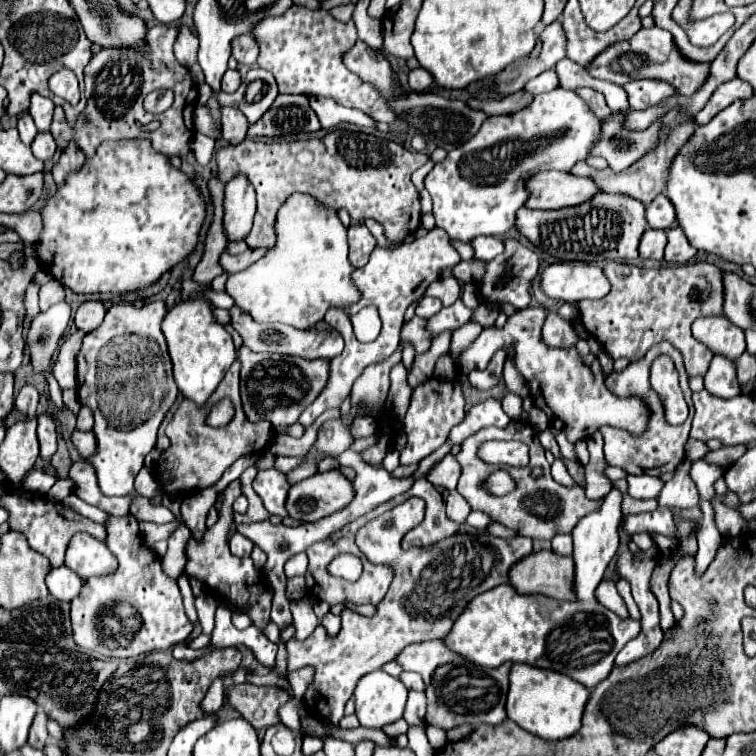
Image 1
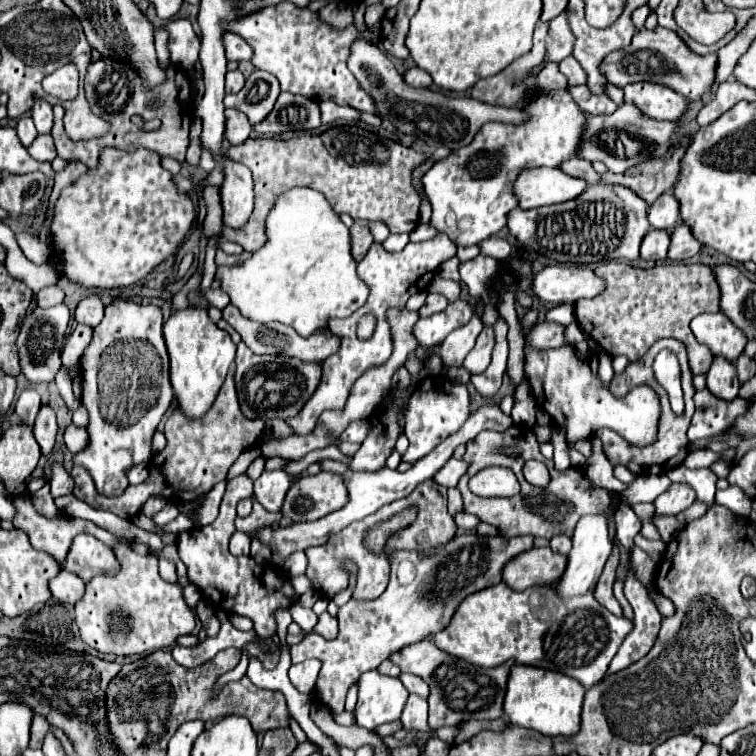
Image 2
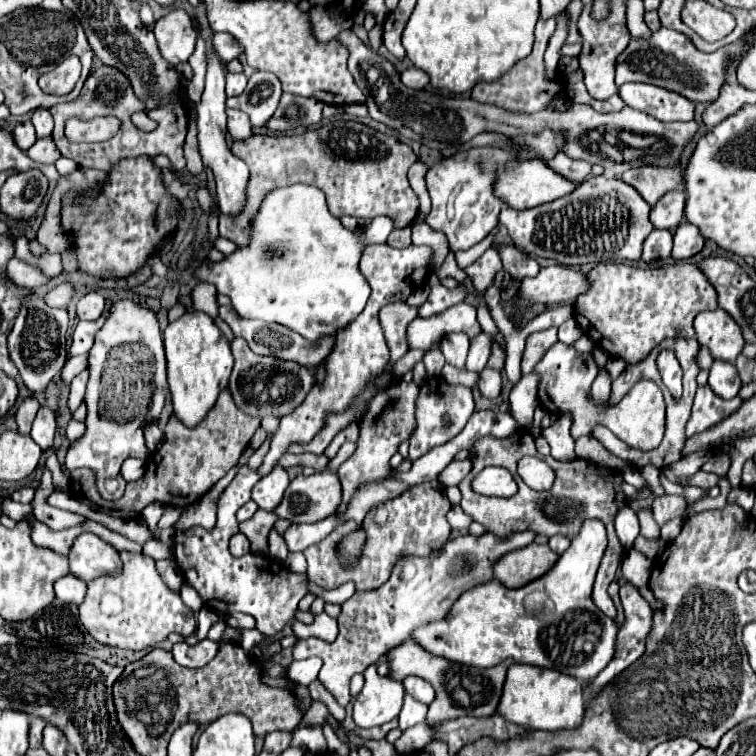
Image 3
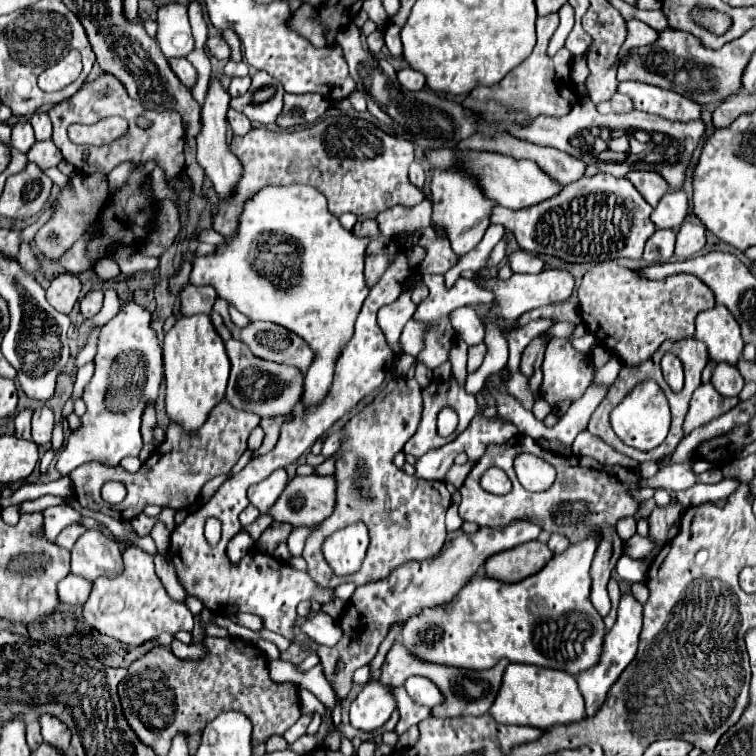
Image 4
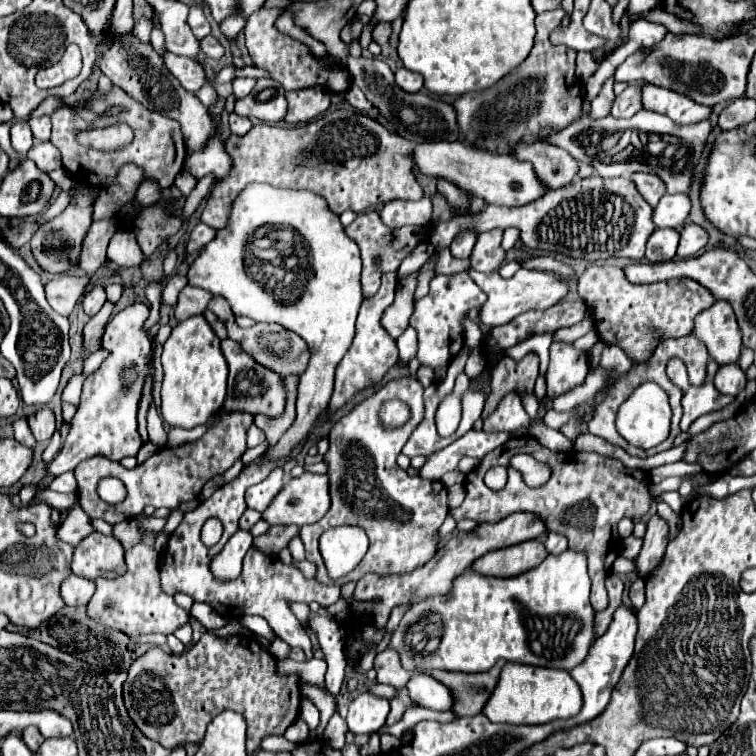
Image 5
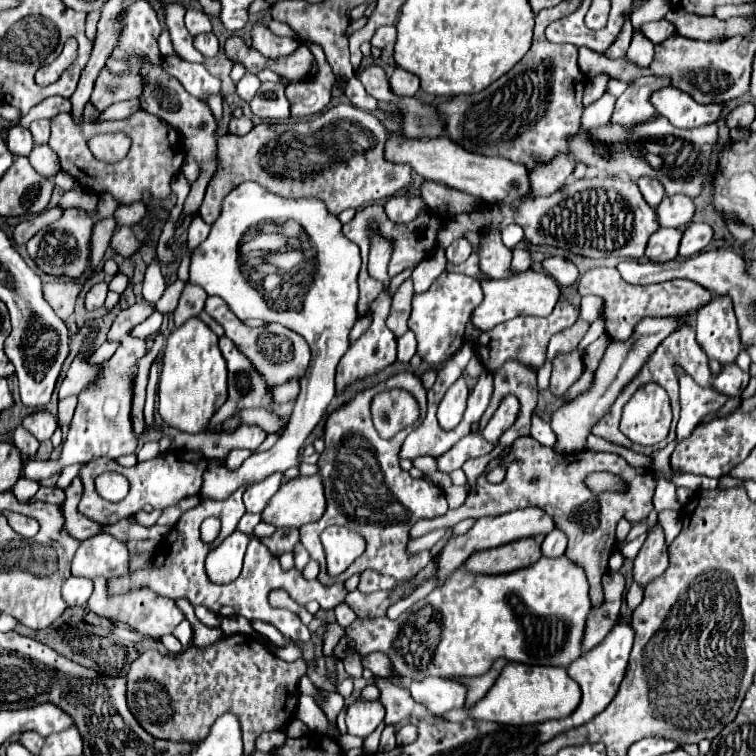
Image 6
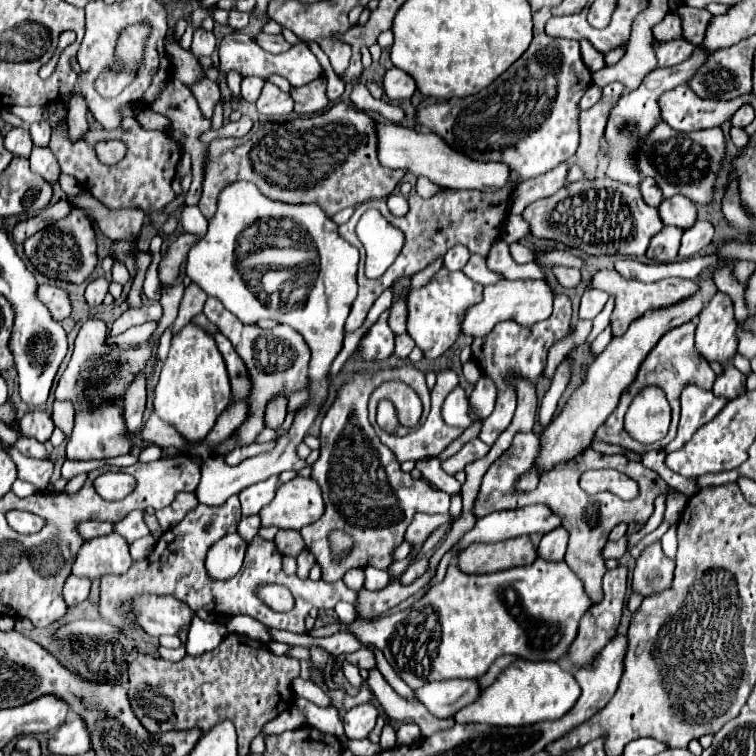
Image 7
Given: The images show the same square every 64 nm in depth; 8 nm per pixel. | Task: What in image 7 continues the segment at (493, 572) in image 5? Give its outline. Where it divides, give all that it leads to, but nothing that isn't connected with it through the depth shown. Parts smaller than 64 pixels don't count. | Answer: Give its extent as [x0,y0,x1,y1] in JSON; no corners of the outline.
[458,536,538,574]

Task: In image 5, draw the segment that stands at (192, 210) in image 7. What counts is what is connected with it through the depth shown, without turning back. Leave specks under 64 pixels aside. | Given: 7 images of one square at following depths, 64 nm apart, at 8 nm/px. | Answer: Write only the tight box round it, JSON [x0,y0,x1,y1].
[188,222,216,252]

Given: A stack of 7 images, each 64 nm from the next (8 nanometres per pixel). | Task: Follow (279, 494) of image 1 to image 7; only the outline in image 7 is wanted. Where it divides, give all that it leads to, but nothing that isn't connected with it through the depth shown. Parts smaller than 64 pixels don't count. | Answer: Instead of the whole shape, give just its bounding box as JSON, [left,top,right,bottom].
[238,476,278,516]

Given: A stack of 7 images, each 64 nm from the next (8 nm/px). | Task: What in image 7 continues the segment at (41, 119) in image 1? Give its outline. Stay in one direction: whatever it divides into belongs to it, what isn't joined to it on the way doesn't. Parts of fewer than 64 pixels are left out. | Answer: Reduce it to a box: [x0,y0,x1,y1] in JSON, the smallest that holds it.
[30,120,50,146]

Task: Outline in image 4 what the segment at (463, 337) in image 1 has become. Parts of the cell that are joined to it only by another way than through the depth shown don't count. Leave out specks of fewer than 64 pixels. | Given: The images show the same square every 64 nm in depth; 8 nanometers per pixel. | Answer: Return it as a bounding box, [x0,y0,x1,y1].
[450,340,466,386]

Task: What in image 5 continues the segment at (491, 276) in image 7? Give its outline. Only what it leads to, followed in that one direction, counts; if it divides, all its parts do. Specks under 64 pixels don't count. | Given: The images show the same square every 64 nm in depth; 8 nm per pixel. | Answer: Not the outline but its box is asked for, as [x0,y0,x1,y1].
[434,248,468,274]

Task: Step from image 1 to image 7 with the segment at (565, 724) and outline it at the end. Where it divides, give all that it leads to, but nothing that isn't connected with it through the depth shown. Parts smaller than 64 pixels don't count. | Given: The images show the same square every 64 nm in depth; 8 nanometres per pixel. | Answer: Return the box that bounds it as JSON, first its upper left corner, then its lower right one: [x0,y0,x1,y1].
[454,660,580,726]

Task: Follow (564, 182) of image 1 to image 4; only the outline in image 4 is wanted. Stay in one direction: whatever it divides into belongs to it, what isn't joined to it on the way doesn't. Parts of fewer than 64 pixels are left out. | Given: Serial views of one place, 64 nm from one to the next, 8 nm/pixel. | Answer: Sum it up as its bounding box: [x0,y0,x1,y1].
[428,150,562,210]

